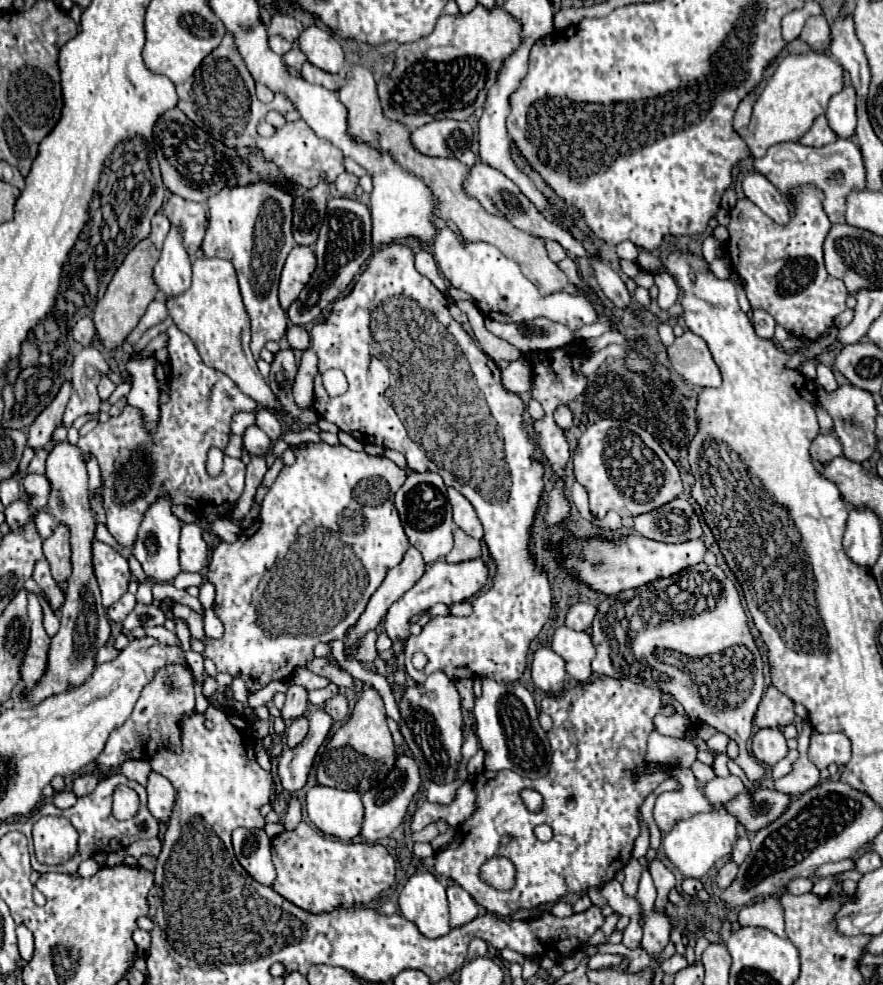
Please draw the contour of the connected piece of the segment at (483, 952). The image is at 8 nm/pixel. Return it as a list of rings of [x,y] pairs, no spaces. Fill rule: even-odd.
[[[473,940],[471,944],[469,944],[469,954],[467,954],[467,960],[473,960],[473,958],[477,958],[477,956],[487,956],[487,944],[483,942],[483,940]]]

